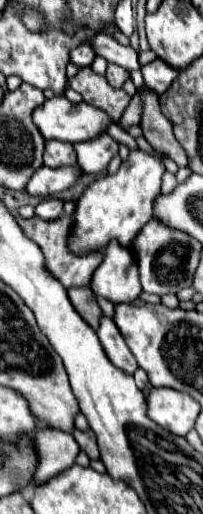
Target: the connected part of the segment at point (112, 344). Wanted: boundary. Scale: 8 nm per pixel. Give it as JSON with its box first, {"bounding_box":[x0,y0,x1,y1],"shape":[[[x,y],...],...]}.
{"bounding_box":[98,318,138,372],"shape":[[[102,318],[100,320],[100,328],[98,328],[98,340],[104,348],[104,352],[108,354],[108,358],[122,370],[128,370],[128,372],[136,372],[138,364],[134,360],[134,354],[130,352],[130,348],[126,346],[122,334],[118,332],[118,326],[114,324],[112,318]]]}

